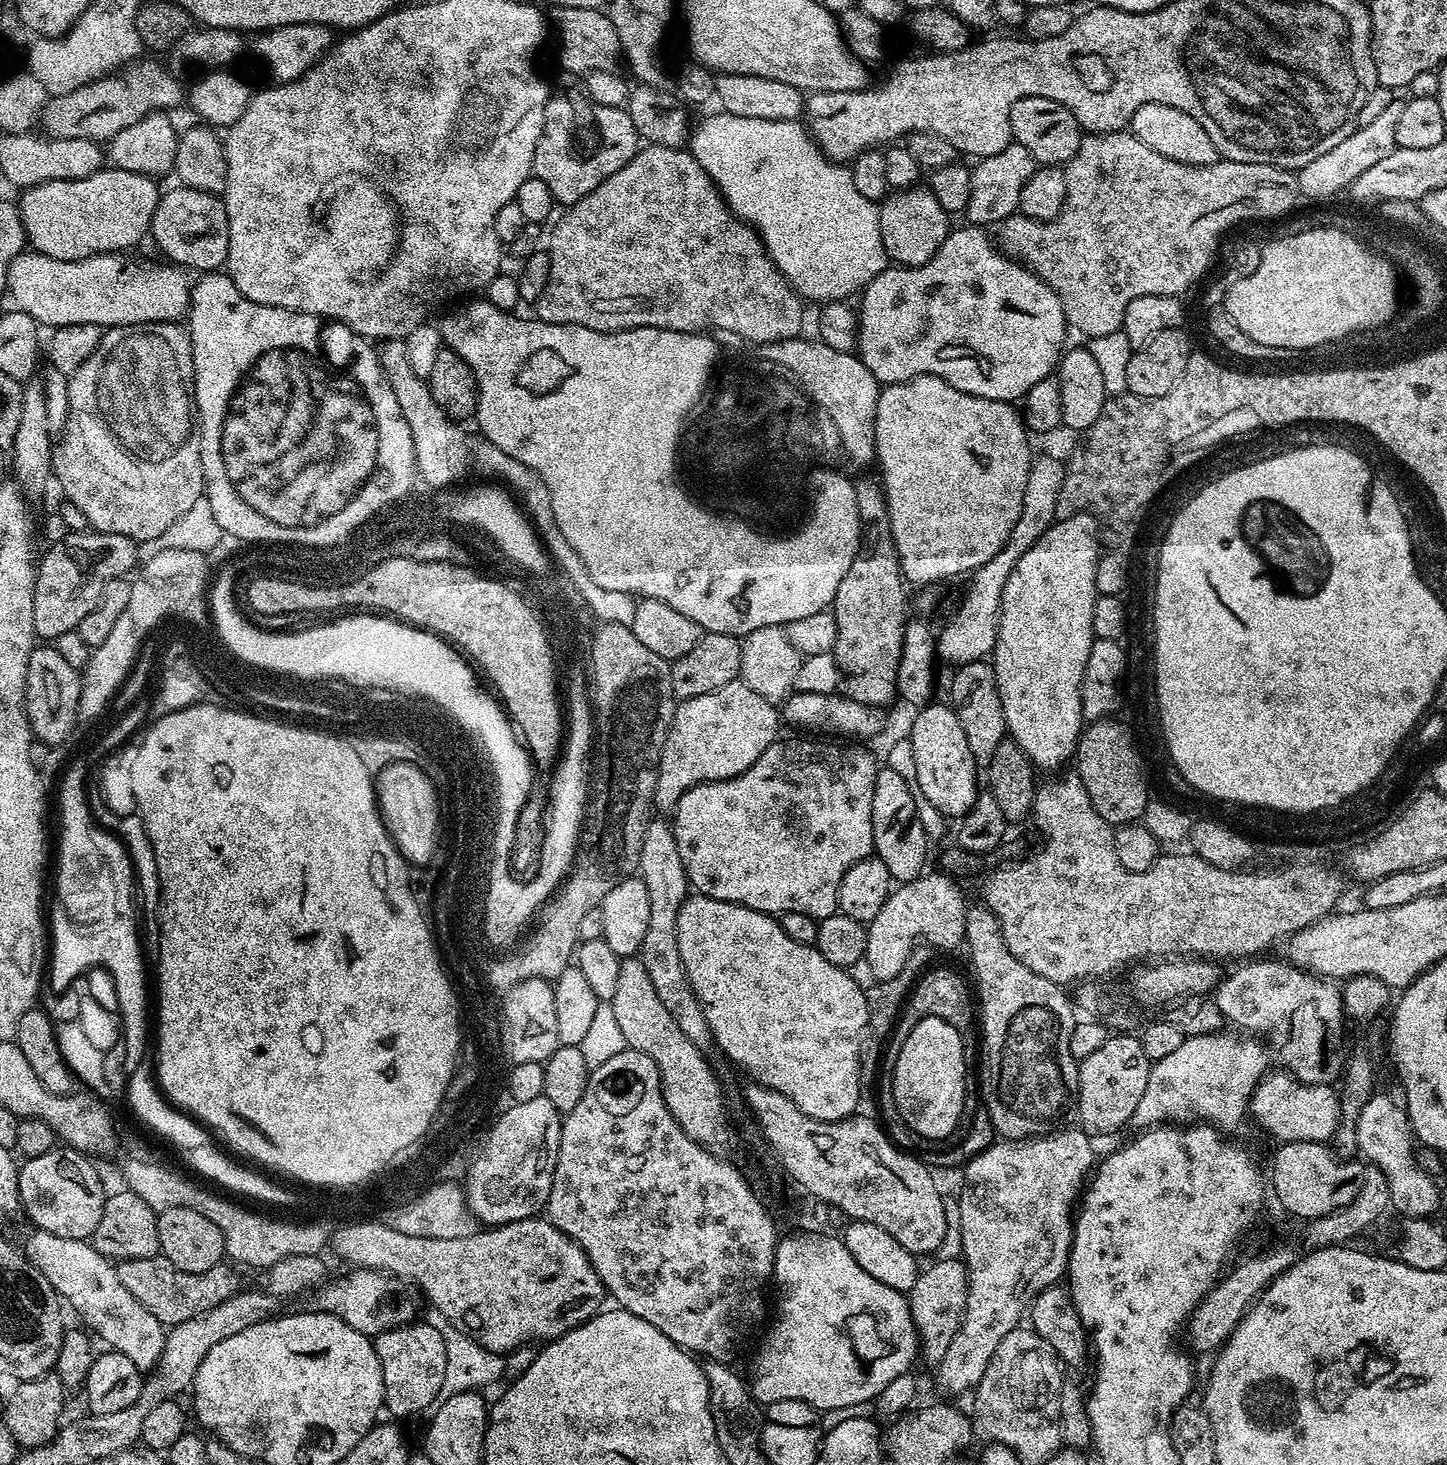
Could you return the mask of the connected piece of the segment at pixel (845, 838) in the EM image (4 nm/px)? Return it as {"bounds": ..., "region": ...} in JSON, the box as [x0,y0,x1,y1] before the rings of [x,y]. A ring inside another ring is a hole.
{"bounds":[670,738,878,921],"region":[[[808,738],[812,740],[784,740],[777,739],[770,745],[742,774],[738,774],[729,780],[715,780],[709,784],[699,784],[677,802],[670,816],[672,833],[678,842],[678,855],[682,858],[682,866],[688,875],[688,883],[699,895],[709,896],[722,902],[734,902],[746,906],[755,912],[767,912],[769,914],[806,914],[811,920],[822,921],[827,916],[838,912],[836,899],[842,878],[850,866],[854,866],[860,860],[866,860],[873,855],[872,847],[872,803],[874,802],[874,782],[878,771],[878,763],[864,748],[851,748],[848,742],[832,742],[836,744],[823,744],[820,738]]]}

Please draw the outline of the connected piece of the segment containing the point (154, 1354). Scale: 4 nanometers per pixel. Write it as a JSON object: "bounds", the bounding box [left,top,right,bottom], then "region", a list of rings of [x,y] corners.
{"bounds":[22,1228,165,1374],"region":[[[36,1228],[25,1238],[22,1252],[29,1263],[49,1280],[61,1301],[68,1308],[72,1307],[85,1320],[83,1323],[108,1343],[105,1345],[111,1351],[126,1354],[126,1358],[130,1358],[130,1362],[134,1362],[142,1374],[151,1373],[157,1367],[163,1354],[165,1325],[150,1314],[150,1310],[143,1308],[138,1298],[126,1290],[126,1286],[122,1286],[116,1264],[102,1255],[91,1242],[62,1238]]]}

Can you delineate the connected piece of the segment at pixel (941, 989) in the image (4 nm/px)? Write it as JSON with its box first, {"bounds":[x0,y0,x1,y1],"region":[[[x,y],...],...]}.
{"bounds":[886,968,978,1058],"region":[[[936,968],[933,972],[928,972],[917,979],[914,987],[911,989],[910,995],[907,997],[906,1003],[902,1008],[902,1015],[899,1017],[898,1023],[892,1029],[892,1035],[886,1044],[886,1052],[889,1057],[894,1058],[898,1054],[898,1050],[902,1046],[902,1042],[906,1042],[906,1034],[910,1034],[910,1030],[914,1030],[914,1026],[922,1018],[933,1016],[934,1018],[942,1018],[946,1022],[950,1022],[950,1026],[954,1026],[954,1030],[958,1030],[958,1034],[964,1043],[965,1057],[972,1058],[978,1052],[978,1032],[972,1029],[972,1020],[974,1024],[974,996],[968,993],[968,984],[956,972],[951,972],[948,968]]]}

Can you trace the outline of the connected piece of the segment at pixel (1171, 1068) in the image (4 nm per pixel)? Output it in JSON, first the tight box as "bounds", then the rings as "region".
{"bounds":[1131,1030,1270,1134],"region":[[[1228,1030],[1187,1037],[1178,1050],[1171,1051],[1166,1058],[1153,1063],[1150,1082],[1146,1082],[1146,1090],[1138,1101],[1138,1110],[1134,1110],[1131,1127],[1143,1130],[1153,1126],[1184,1126],[1189,1122],[1203,1122],[1219,1128],[1225,1134],[1232,1134],[1243,1122],[1244,1116],[1246,1120],[1249,1115],[1252,1091],[1269,1071],[1268,1060],[1270,1064],[1269,1049],[1259,1039],[1248,1038],[1243,1044],[1238,1037],[1231,1036]]]}

